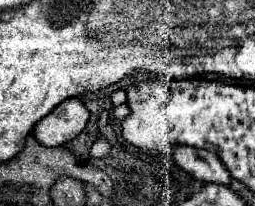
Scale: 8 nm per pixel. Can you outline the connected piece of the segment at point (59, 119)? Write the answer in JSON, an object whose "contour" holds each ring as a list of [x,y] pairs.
{"contour":[[[70,98],[58,104],[48,116],[34,126],[34,136],[44,146],[62,146],[76,138],[90,118],[90,110],[80,98]]]}

